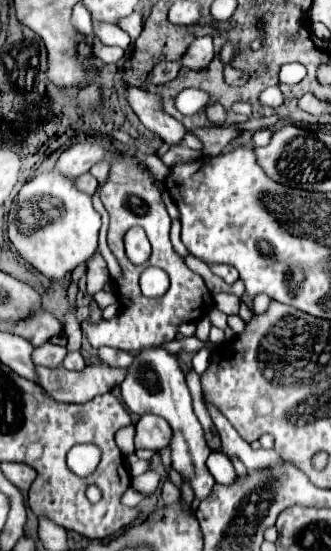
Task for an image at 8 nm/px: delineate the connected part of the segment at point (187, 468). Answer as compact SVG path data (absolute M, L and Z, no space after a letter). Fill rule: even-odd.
M158 346L158 350L142 350L138 356L134 356L134 362L128 368L128 376L124 378L120 390L122 390L124 404L134 414L138 414L138 416L158 414L170 422L170 426L172 426L172 440L170 440L172 468L182 476L182 480L186 480L192 486L198 502L206 500L210 490L216 484L214 476L206 468L206 458L212 450L204 442L202 426L192 410L192 398L190 398L188 386L184 382L184 372L180 370L176 356L168 354L160 346Z

